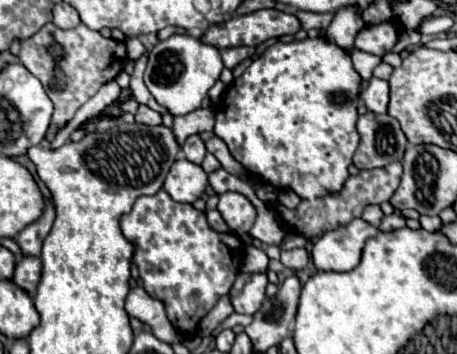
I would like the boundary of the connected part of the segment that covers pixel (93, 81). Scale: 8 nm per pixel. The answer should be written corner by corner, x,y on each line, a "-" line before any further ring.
47,23
33,37
21,41
19,61
43,83
49,99
55,105
53,123
47,135
47,139
53,141
57,127
63,127
67,121
71,121
75,111
87,103
101,89
101,85
113,81
123,71
127,49
125,43
103,37
99,31
93,31
83,23
67,31

